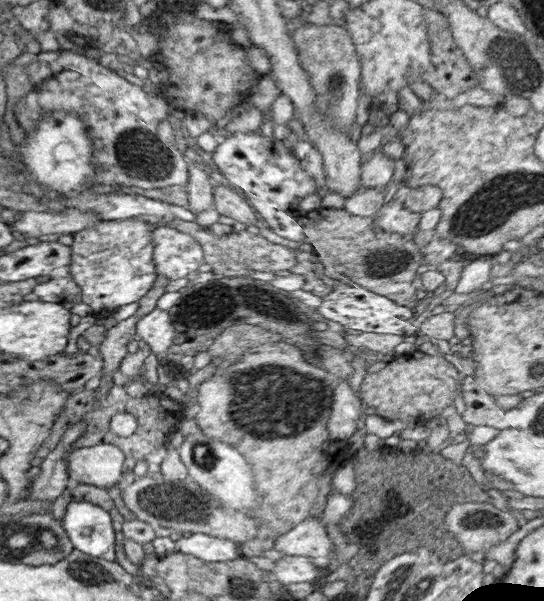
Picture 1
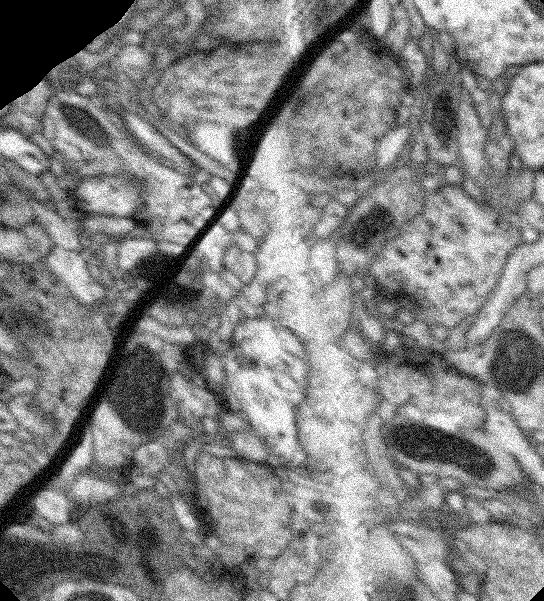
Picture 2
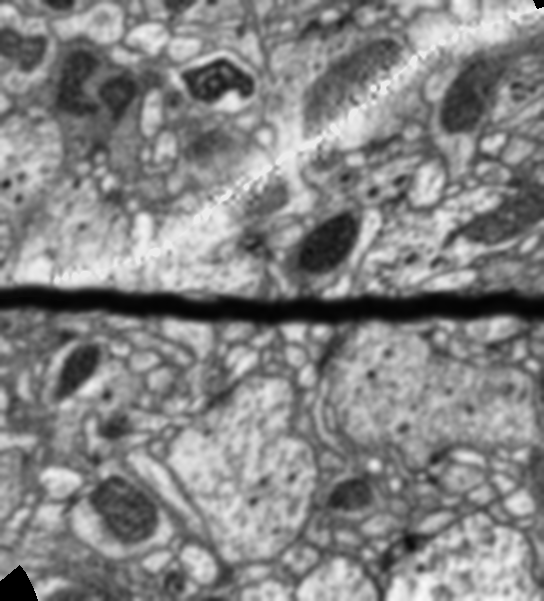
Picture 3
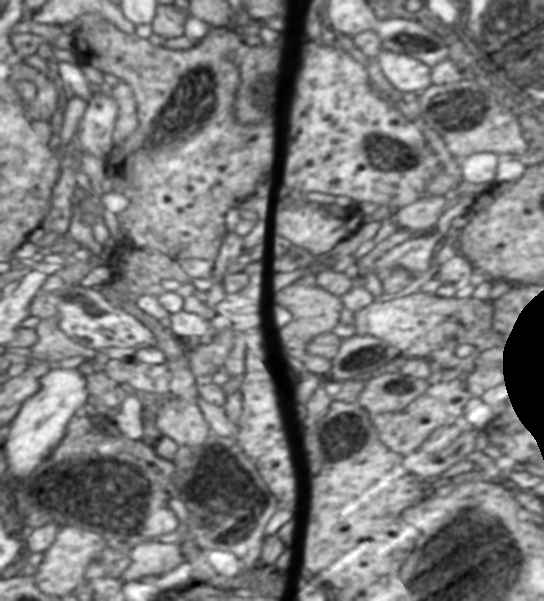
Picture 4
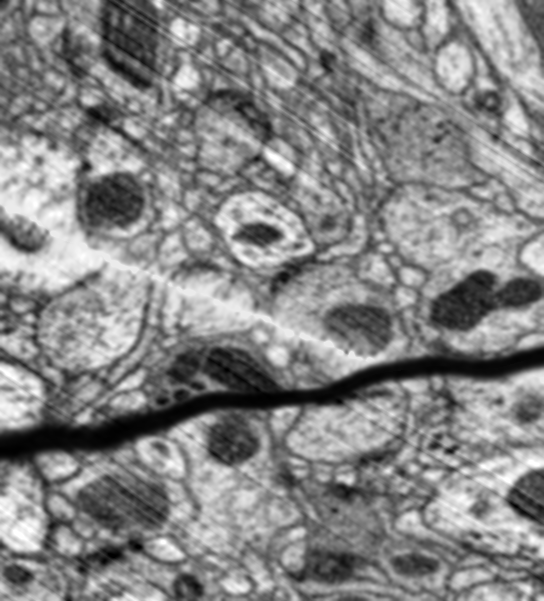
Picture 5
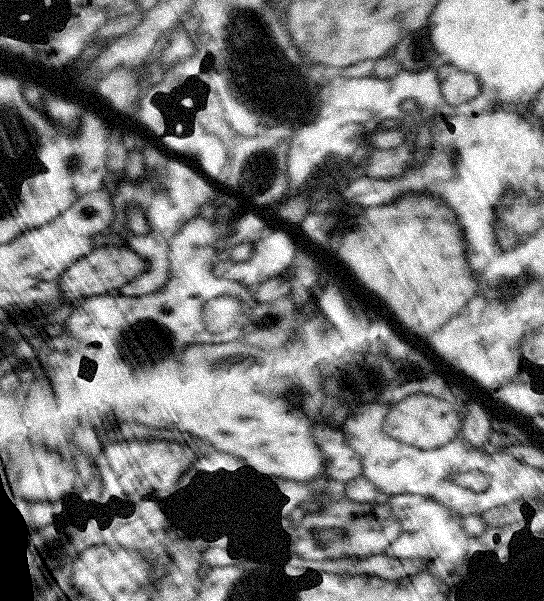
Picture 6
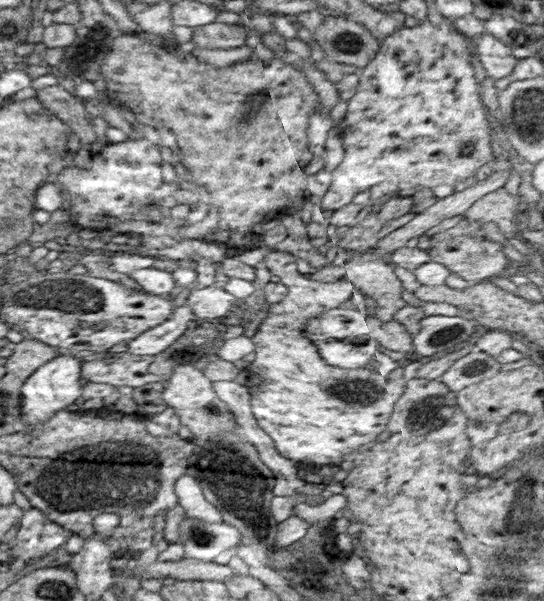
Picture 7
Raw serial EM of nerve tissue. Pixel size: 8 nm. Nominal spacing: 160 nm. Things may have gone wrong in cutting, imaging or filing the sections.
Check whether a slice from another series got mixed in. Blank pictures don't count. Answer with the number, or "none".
6

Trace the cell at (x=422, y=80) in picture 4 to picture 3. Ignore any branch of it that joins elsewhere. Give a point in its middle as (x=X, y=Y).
(x=199, y=562)

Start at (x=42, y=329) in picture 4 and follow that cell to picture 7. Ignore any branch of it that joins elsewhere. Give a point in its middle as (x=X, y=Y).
(x=3, y=414)

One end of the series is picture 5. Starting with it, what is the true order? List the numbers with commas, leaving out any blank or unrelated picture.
5, 1, 2, 3, 7, 4

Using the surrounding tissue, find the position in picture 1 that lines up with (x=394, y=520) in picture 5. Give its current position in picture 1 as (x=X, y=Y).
(x=442, y=472)

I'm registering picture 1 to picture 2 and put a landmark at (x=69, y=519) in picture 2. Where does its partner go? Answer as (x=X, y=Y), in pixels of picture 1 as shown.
(x=322, y=568)

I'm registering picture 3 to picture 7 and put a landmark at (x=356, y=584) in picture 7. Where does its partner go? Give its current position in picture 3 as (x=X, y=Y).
(x=63, y=100)

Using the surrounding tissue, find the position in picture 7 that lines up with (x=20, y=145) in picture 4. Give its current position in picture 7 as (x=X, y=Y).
(x=29, y=144)

